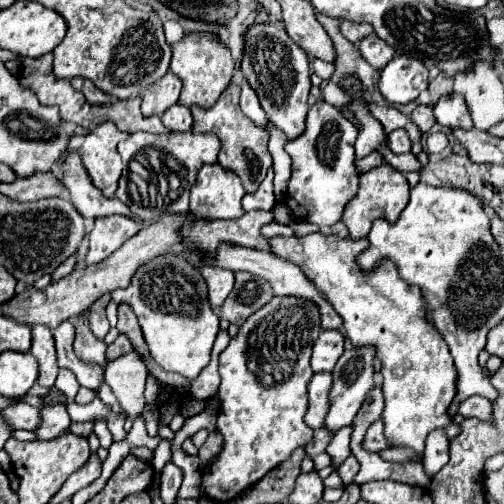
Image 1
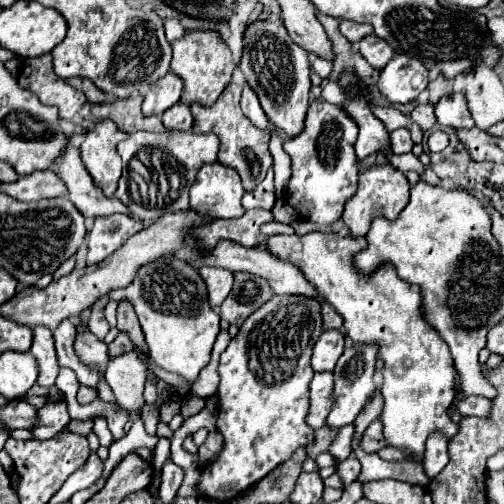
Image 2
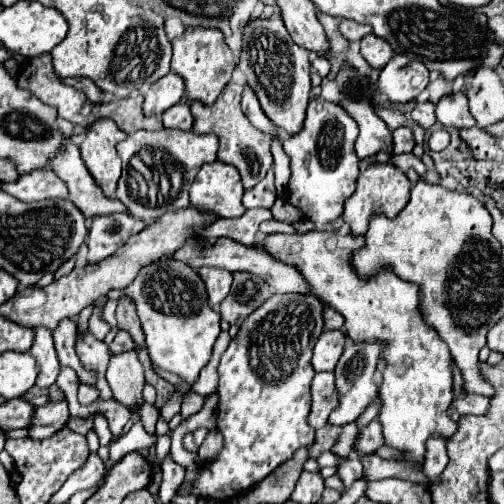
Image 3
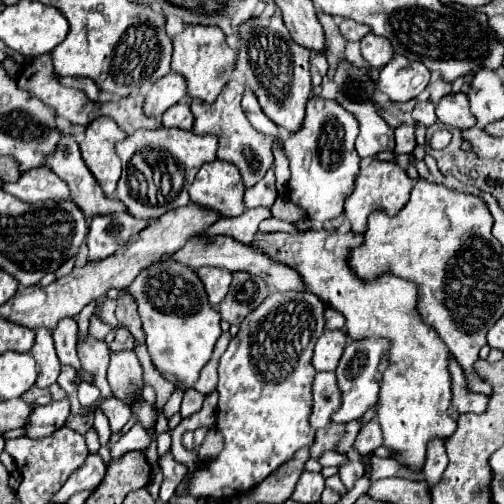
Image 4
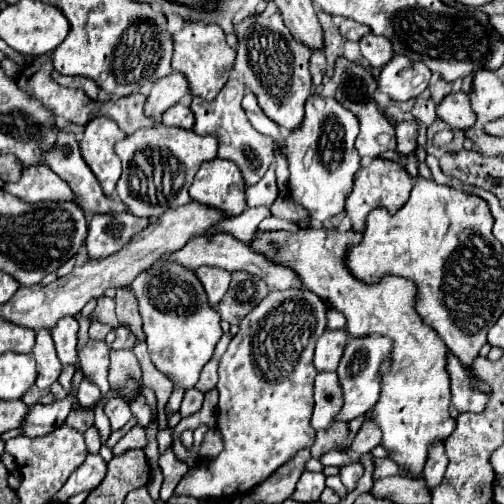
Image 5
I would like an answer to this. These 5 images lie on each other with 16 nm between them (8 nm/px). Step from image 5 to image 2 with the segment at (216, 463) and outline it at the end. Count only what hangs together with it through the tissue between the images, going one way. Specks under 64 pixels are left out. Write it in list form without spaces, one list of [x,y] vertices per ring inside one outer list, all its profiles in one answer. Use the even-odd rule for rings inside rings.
[[[274,296],[240,326],[240,332],[220,356],[220,404],[216,426],[224,436],[224,448],[214,462],[204,466],[198,482],[200,494],[216,502],[228,502],[256,484],[260,476],[272,472],[276,464],[288,460],[296,448],[314,440],[314,430],[308,428],[304,416],[308,412],[308,380],[314,376],[314,370],[310,368],[312,344],[318,340],[320,332],[320,304],[302,296]]]

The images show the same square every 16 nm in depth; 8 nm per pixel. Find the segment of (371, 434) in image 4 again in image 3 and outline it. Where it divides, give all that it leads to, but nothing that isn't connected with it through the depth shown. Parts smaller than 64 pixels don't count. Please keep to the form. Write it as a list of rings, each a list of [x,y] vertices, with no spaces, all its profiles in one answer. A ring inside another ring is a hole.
[[[378,420],[370,422],[364,428],[364,432],[360,434],[356,446],[358,446],[358,450],[368,452],[368,454],[372,454],[372,452],[376,452],[378,448],[384,446],[384,436],[382,436],[382,428],[380,428],[380,422]]]

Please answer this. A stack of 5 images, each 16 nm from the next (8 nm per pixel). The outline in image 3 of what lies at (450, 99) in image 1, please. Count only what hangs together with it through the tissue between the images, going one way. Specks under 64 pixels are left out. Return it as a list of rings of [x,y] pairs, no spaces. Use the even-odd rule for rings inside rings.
[[[448,94],[436,104],[437,121],[448,128],[472,128],[476,122],[468,110],[468,100],[464,94]]]

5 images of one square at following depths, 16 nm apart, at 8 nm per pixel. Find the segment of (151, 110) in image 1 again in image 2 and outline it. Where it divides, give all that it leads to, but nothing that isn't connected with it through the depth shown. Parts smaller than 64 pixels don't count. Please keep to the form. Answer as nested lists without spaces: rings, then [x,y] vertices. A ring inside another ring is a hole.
[[[168,72],[160,80],[156,80],[150,90],[144,96],[142,102],[142,114],[144,116],[162,116],[170,106],[174,106],[180,100],[184,84],[178,76]]]

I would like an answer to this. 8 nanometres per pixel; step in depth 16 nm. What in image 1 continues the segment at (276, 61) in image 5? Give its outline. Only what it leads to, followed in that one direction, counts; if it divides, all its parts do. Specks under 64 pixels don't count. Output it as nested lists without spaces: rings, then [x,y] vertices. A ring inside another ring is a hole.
[[[276,22],[252,26],[246,34],[242,74],[248,84],[252,84],[252,88],[256,90],[268,122],[278,126],[288,136],[288,140],[300,136],[300,132],[304,132],[308,112],[310,68],[306,52],[290,40],[286,30],[276,26]]]

